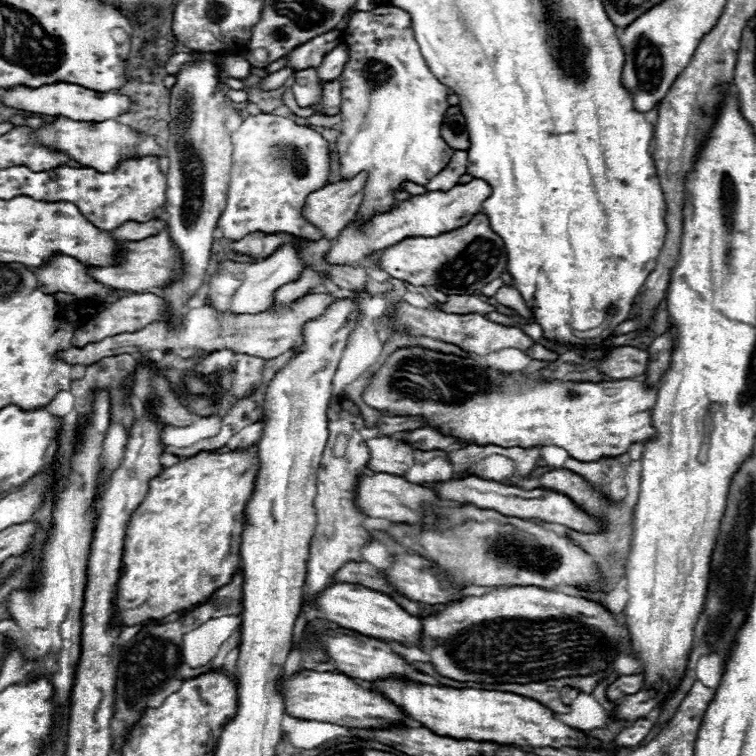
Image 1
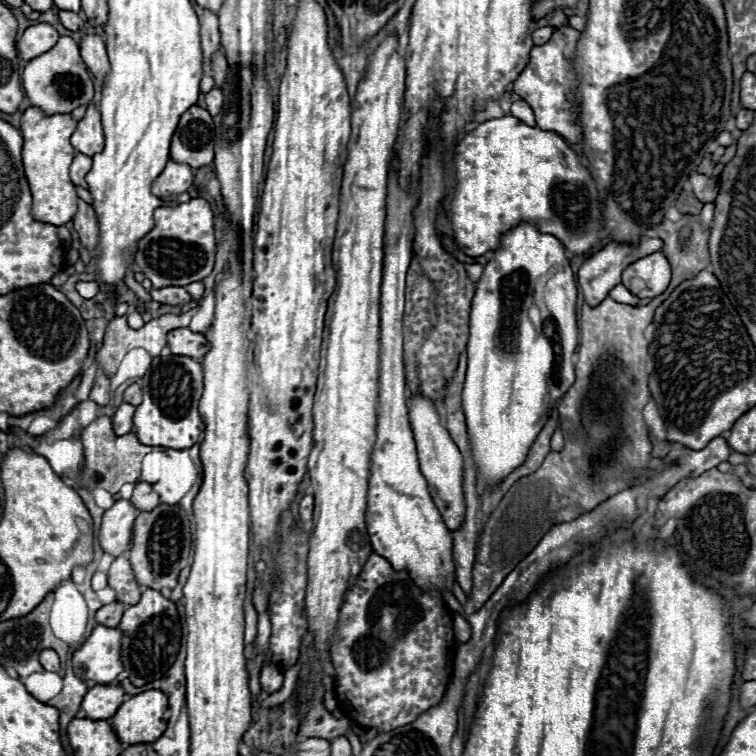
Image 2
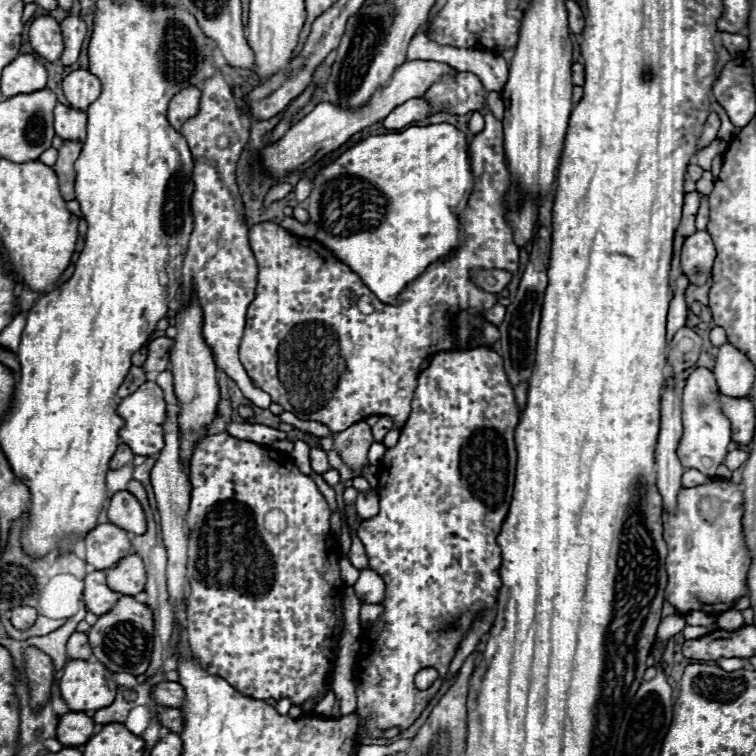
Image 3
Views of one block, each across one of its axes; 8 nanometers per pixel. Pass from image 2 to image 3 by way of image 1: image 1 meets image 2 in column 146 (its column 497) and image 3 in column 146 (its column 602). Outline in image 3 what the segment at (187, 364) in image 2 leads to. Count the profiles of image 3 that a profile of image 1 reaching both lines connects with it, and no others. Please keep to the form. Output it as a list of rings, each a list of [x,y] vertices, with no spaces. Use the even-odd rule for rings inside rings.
[[[144,382],[136,392],[122,398],[122,402],[116,408],[118,416],[124,420],[124,426],[120,428],[120,438],[124,444],[130,446],[130,450],[136,456],[152,456],[164,448],[164,430],[162,422],[166,416],[166,402],[162,388],[156,382]]]

